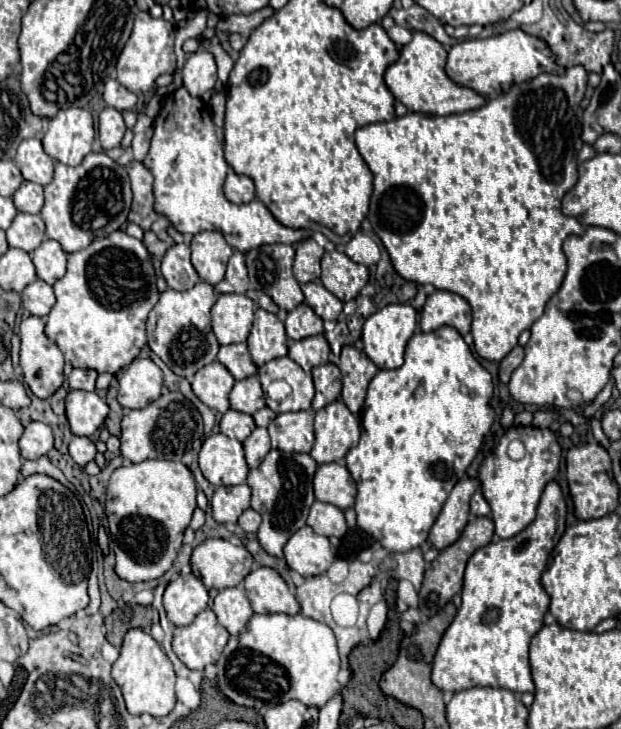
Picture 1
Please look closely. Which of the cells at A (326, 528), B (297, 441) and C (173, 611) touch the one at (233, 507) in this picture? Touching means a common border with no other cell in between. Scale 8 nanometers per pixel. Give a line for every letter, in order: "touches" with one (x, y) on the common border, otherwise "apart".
A: apart
B: apart
C: apart

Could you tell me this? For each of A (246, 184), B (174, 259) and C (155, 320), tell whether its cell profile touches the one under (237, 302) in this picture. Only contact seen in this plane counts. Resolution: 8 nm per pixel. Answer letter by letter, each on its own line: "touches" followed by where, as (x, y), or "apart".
A: apart
B: apart
C: touches (211, 322)

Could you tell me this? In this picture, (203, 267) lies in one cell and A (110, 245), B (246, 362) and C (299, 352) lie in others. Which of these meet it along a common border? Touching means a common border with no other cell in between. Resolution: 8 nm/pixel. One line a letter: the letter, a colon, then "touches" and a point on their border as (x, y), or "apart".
A: apart
B: apart
C: apart

